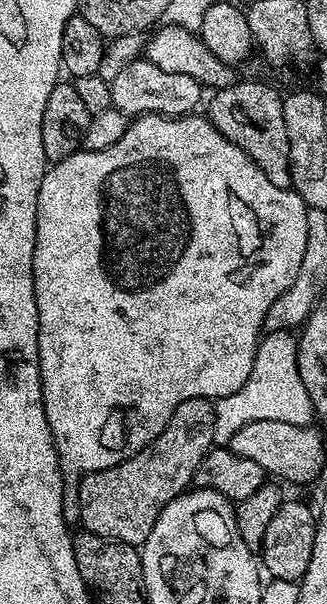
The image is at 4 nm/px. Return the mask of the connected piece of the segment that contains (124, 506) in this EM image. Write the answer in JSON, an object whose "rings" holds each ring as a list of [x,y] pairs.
{"rings":[[[208,398],[185,399],[173,411],[169,423],[153,438],[140,453],[123,458],[116,465],[107,469],[98,469],[95,473],[82,474],[79,485],[79,517],[83,520],[82,528],[88,533],[103,537],[107,541],[120,541],[126,545],[142,547],[153,531],[153,523],[161,511],[173,499],[186,493],[192,484],[200,463],[215,445],[215,406]]]}

